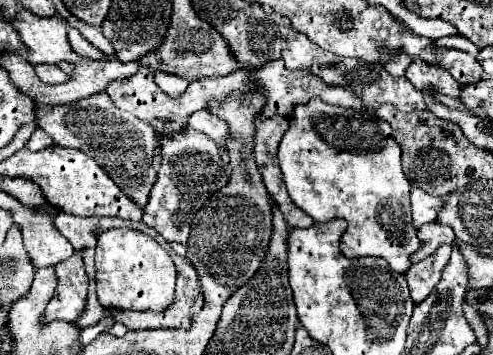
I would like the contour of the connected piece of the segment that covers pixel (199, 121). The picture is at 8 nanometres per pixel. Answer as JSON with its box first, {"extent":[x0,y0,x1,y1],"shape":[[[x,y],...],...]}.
{"extent":[187,111,229,145],"shape":[[[195,111],[195,115],[191,115],[191,121],[187,123],[191,129],[195,131],[201,131],[205,133],[207,137],[211,137],[217,145],[225,145],[225,141],[229,139],[229,129],[227,129],[227,123],[221,121],[219,117],[211,115],[209,111]]]}

